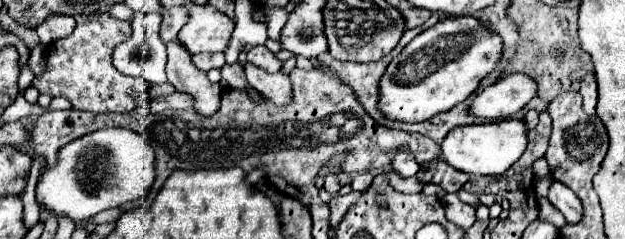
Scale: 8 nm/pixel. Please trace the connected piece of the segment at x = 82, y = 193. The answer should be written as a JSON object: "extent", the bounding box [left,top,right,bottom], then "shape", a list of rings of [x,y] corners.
{"extent":[37,127,155,223],"shape":[[[123,127],[95,131],[61,149],[59,163],[47,167],[37,183],[37,203],[51,209],[55,215],[63,213],[75,223],[81,223],[103,209],[141,199],[155,181],[153,161],[155,153],[139,133]]]}

